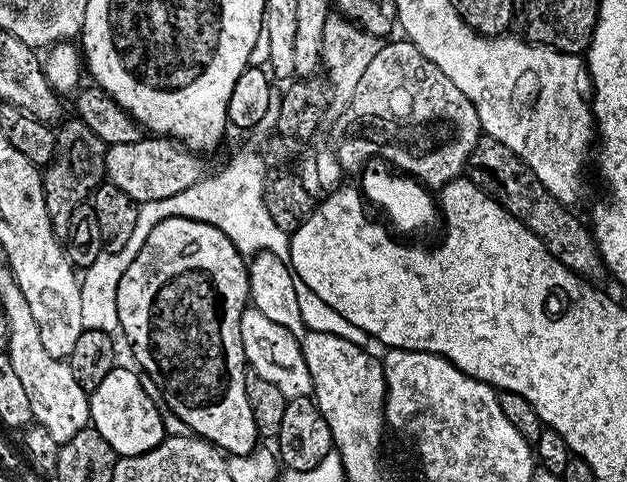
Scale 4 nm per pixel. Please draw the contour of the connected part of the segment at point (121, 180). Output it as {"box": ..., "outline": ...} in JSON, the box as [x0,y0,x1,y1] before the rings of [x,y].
{"box":[105,135,203,203],"outline":[[[146,135],[136,143],[116,143],[107,148],[105,180],[139,203],[168,199],[203,179],[202,161],[199,154],[171,138]]]}

